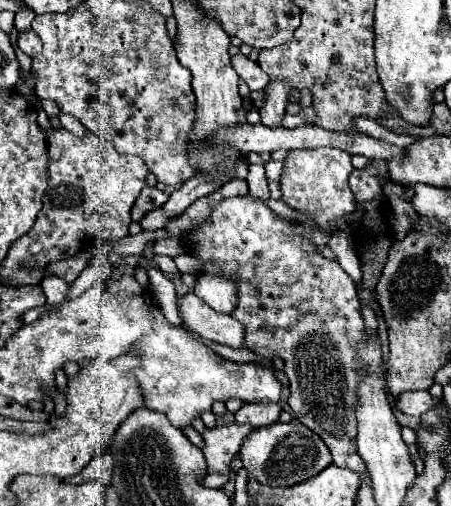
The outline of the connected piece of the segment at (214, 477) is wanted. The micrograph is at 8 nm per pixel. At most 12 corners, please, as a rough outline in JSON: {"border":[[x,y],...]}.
{"border":[[216,426],[202,432],[208,462],[206,488],[222,488],[230,462],[250,426]]}

